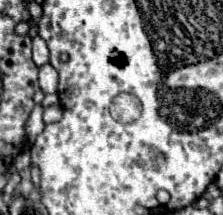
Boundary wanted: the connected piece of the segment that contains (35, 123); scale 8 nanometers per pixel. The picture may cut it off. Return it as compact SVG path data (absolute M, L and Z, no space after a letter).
M36 105L34 111L32 111L32 115L30 115L30 119L28 119L28 123L26 123L26 139L28 141L32 141L40 131L44 131L46 123L42 121L42 111L44 111L44 107Z

